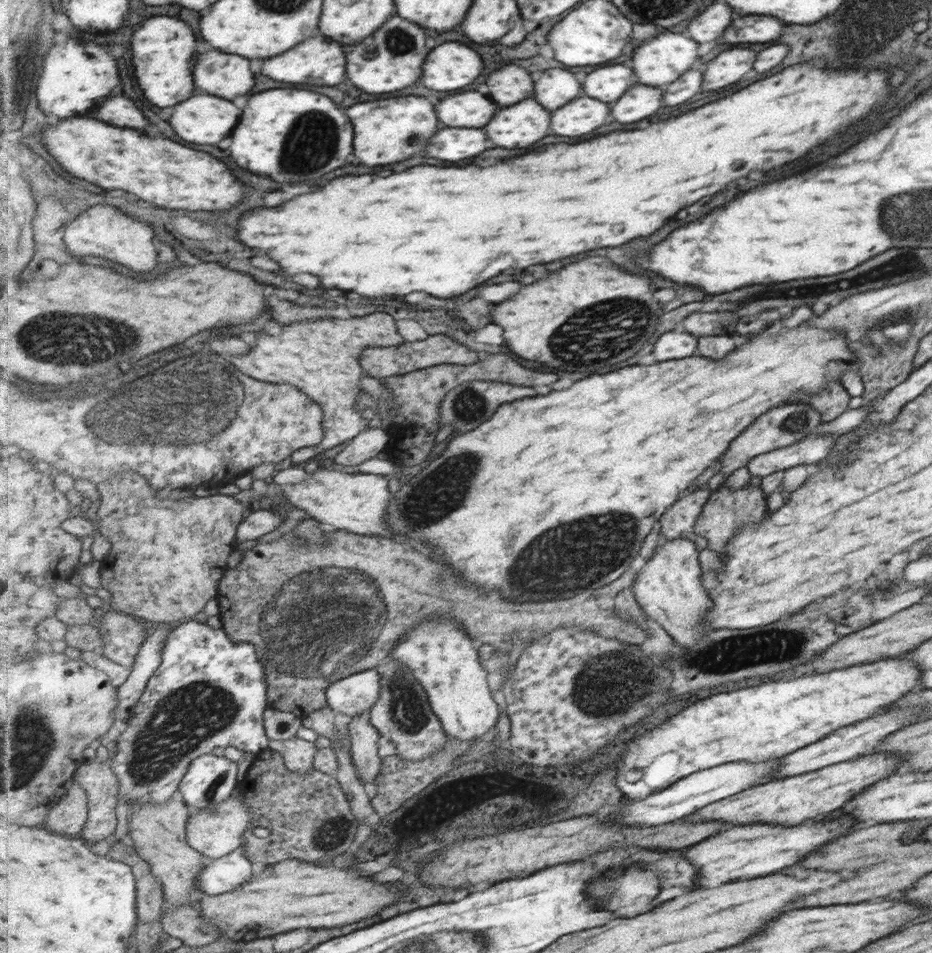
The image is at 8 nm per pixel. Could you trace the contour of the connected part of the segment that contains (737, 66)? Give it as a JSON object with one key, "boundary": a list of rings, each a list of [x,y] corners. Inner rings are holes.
{"boundary":[[[733,48],[717,54],[703,74],[703,90],[717,90],[725,88],[729,84],[735,84],[747,70],[751,70],[751,64],[755,60],[755,52]]]}

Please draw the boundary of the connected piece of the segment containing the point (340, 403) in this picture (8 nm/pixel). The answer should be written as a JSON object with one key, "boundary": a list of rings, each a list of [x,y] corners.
{"boundary":[[[377,312],[377,314],[369,314],[369,316],[363,316],[363,318],[351,318],[351,320],[339,320],[339,318],[333,318],[333,320],[313,320],[313,322],[297,322],[297,324],[291,324],[291,326],[285,326],[285,330],[279,334],[279,336],[269,336],[269,334],[263,334],[263,336],[259,336],[259,340],[255,342],[255,346],[253,346],[253,352],[249,352],[246,355],[239,355],[238,357],[231,358],[231,362],[243,373],[247,376],[256,378],[260,381],[265,382],[274,382],[274,383],[289,383],[293,386],[298,386],[299,390],[302,390],[307,396],[310,396],[314,399],[315,402],[318,402],[322,409],[324,410],[325,420],[323,425],[325,425],[325,431],[323,440],[317,446],[303,447],[301,450],[297,450],[291,456],[292,464],[301,465],[302,463],[307,463],[312,461],[313,456],[317,456],[319,453],[324,453],[326,450],[331,448],[335,448],[335,446],[339,446],[339,444],[343,444],[343,442],[347,442],[347,440],[351,440],[351,438],[355,438],[357,434],[361,434],[365,429],[369,429],[369,420],[367,418],[363,418],[361,416],[361,411],[355,407],[355,402],[357,402],[357,396],[364,392],[362,389],[362,376],[367,374],[362,367],[361,356],[363,352],[365,352],[365,348],[369,348],[369,346],[399,346],[401,344],[401,340],[405,342],[404,338],[401,338],[402,334],[399,334],[399,330],[397,330],[397,326],[395,326],[396,320],[393,319],[391,314],[385,314],[385,312]]]}

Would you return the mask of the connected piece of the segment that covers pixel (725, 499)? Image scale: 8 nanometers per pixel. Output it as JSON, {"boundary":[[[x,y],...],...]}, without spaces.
{"boundary":[[[721,485],[717,490],[711,491],[703,504],[699,517],[693,524],[695,534],[698,534],[706,541],[706,547],[722,554],[724,544],[729,538],[734,537],[732,534],[739,528],[747,524],[757,524],[763,520],[765,514],[765,498],[759,487],[746,485],[741,490],[731,492],[725,485]]]}

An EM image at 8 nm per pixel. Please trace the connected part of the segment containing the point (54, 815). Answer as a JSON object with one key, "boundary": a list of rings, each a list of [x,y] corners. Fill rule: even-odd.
{"boundary":[[[73,784],[67,794],[53,802],[47,813],[46,824],[51,832],[72,836],[85,828],[89,814],[87,791],[79,784]]]}

